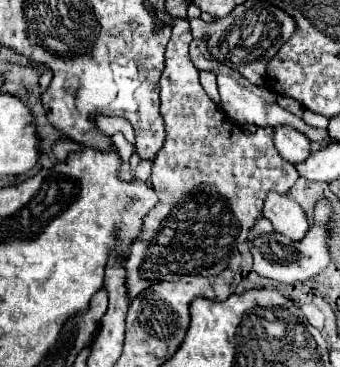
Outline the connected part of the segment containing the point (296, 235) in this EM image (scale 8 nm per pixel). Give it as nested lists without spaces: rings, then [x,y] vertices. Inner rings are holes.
[[[269,193],[263,205],[263,217],[269,219],[273,227],[291,241],[301,241],[309,231],[305,211],[289,195]]]

